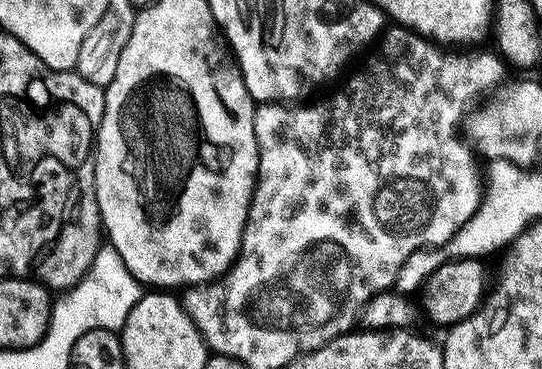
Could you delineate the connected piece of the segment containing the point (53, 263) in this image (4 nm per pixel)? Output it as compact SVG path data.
M88 181L84 185L78 185L75 186L76 197L74 189L74 208L70 216L60 226L60 234L52 242L50 248L34 265L35 280L52 291L67 291L78 284L90 271L94 263L94 255L102 247L104 220L98 207L95 182Z

